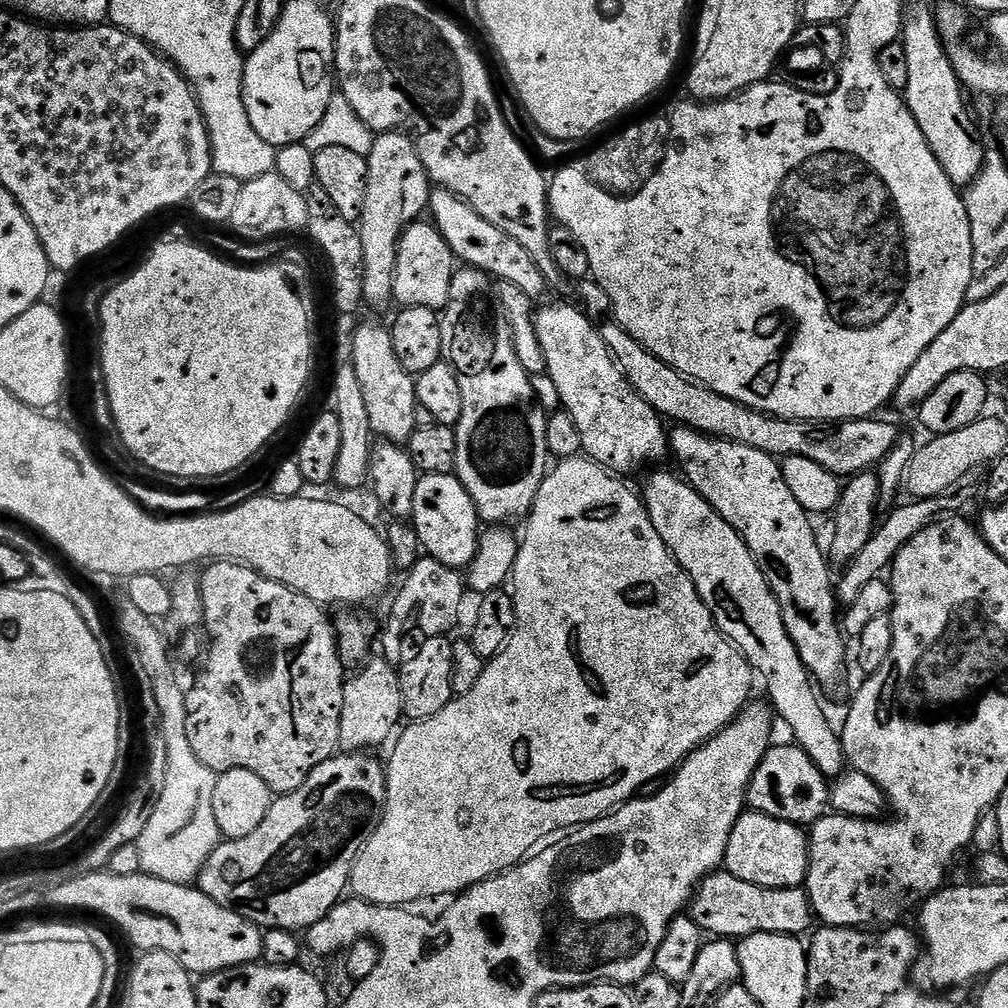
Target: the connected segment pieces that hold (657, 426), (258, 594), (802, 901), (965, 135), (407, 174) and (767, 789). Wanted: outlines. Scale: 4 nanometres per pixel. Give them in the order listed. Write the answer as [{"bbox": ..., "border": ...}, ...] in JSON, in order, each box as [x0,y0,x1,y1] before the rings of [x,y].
[{"bbox":[535,302,670,478],"border":[[[572,302],[556,303],[560,304],[548,304],[545,308],[535,309],[538,342],[542,346],[542,354],[546,354],[546,375],[552,379],[554,386],[558,386],[558,398],[563,411],[568,412],[570,418],[574,418],[574,426],[578,426],[578,434],[582,434],[583,455],[599,464],[601,468],[624,478],[628,478],[631,472],[642,471],[647,464],[656,464],[664,459],[667,461],[670,456],[670,432],[665,421],[652,409],[650,402],[643,400],[633,390],[632,383],[625,378],[620,365],[612,359],[612,351],[600,337],[600,328],[592,325],[595,323],[587,311],[568,304]]]},{"bbox":[186,560,346,796],"border":[[[218,560],[207,565],[208,569],[199,573],[202,606],[204,607],[203,631],[212,635],[212,657],[208,660],[208,669],[196,680],[193,688],[186,692],[186,735],[190,737],[190,746],[194,754],[205,766],[217,774],[230,770],[250,770],[250,774],[258,774],[262,782],[276,796],[285,796],[310,778],[310,774],[322,762],[337,755],[340,747],[340,727],[342,726],[342,698],[346,683],[346,669],[340,660],[340,642],[336,634],[336,624],[327,616],[325,609],[310,598],[298,594],[284,584],[266,578],[261,572],[255,572],[246,564],[234,564],[230,560]]]},{"bbox":[690,870,814,938],"border":[[[717,870],[700,881],[690,901],[690,915],[701,932],[712,938],[743,938],[754,934],[800,938],[814,924],[812,904],[803,887],[763,888],[754,886],[754,882],[742,882],[742,878],[734,878],[726,870]]]},{"bbox":[902,4,986,189],"border":[[[916,4],[907,9],[902,33],[902,43],[906,50],[907,81],[903,98],[908,103],[922,138],[930,146],[938,166],[946,170],[946,178],[954,187],[967,189],[984,169],[986,147],[976,133],[976,124],[968,113],[968,104],[964,101],[965,89],[948,57],[948,50],[936,28],[933,9],[924,4]]]},{"bbox":[358,130,434,308],"border":[[[397,130],[394,132],[381,132],[376,136],[374,146],[370,150],[368,157],[368,174],[370,179],[366,182],[366,206],[362,210],[362,218],[358,221],[359,232],[362,238],[362,251],[365,258],[365,276],[364,276],[364,298],[363,303],[372,308],[384,308],[389,303],[390,305],[394,300],[394,270],[398,262],[398,244],[400,243],[400,236],[409,228],[411,224],[417,223],[421,219],[420,216],[429,211],[430,201],[432,199],[432,189],[434,187],[431,180],[428,178],[428,171],[426,166],[422,166],[422,158],[416,149],[415,139],[411,135],[405,134],[403,131]]]},{"bbox":[746,742,830,826],"border":[[[794,742],[787,743],[777,743],[768,749],[758,770],[754,770],[746,804],[753,812],[764,812],[791,824],[811,826],[829,811],[830,784],[822,770],[810,762],[810,754],[803,752]]]}]

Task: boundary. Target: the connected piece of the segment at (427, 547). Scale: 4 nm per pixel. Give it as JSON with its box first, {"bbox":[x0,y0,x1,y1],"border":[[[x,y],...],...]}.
{"bbox":[410,474,482,570],"border":[[[455,474],[421,475],[410,523],[416,529],[421,549],[431,559],[457,570],[467,569],[478,550],[482,521],[466,486],[462,486]]]}

